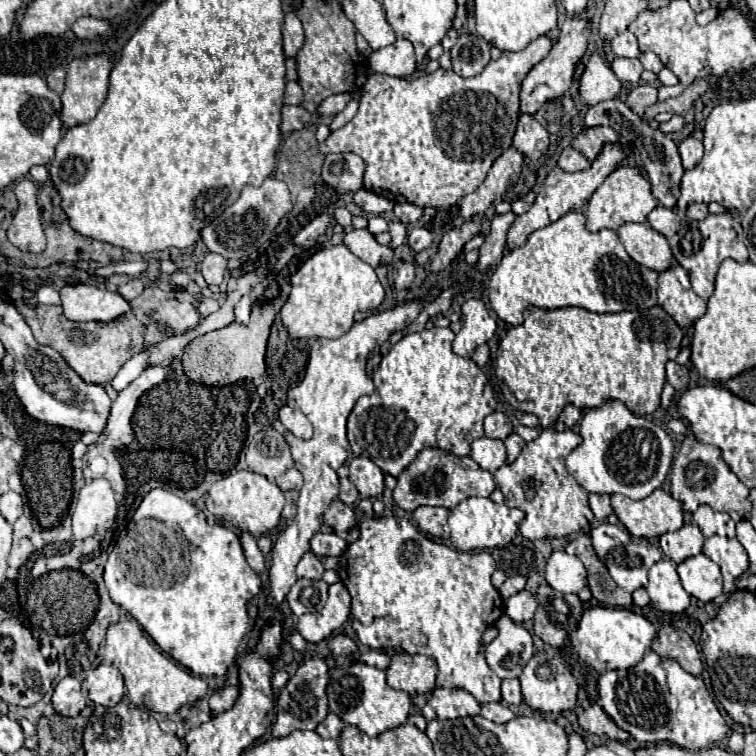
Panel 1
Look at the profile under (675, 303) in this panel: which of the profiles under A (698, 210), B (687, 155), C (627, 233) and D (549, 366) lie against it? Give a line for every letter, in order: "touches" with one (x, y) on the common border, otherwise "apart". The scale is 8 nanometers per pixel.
A: apart
B: apart
C: touches (667, 269)
D: touches (671, 317)

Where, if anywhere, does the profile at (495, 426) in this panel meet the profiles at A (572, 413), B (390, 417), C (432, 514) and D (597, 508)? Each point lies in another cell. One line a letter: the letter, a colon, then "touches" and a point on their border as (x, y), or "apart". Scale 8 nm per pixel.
A: apart
B: touches (483, 421)
C: apart
D: apart

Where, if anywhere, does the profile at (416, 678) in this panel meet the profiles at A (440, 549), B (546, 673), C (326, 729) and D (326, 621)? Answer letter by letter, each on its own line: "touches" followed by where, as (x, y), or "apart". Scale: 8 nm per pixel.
A: touches (422, 654)
B: apart
C: apart
D: apart

